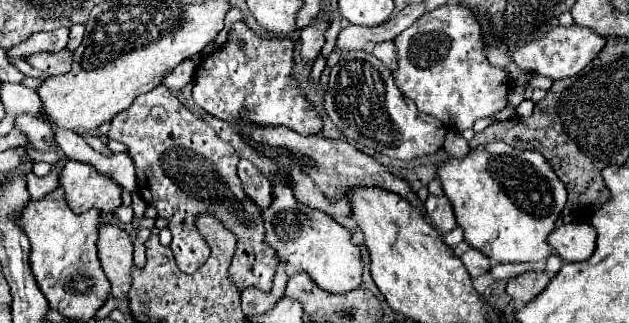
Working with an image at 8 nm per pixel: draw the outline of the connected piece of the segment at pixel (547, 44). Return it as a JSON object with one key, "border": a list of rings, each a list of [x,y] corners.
{"border":[[[577,24],[555,26],[549,32],[545,32],[541,38],[525,44],[521,50],[515,50],[511,54],[511,58],[519,68],[525,68],[533,74],[541,74],[551,80],[571,78],[571,76],[579,74],[601,52],[605,42],[607,42],[607,38],[595,34],[591,28],[583,28]]]}

